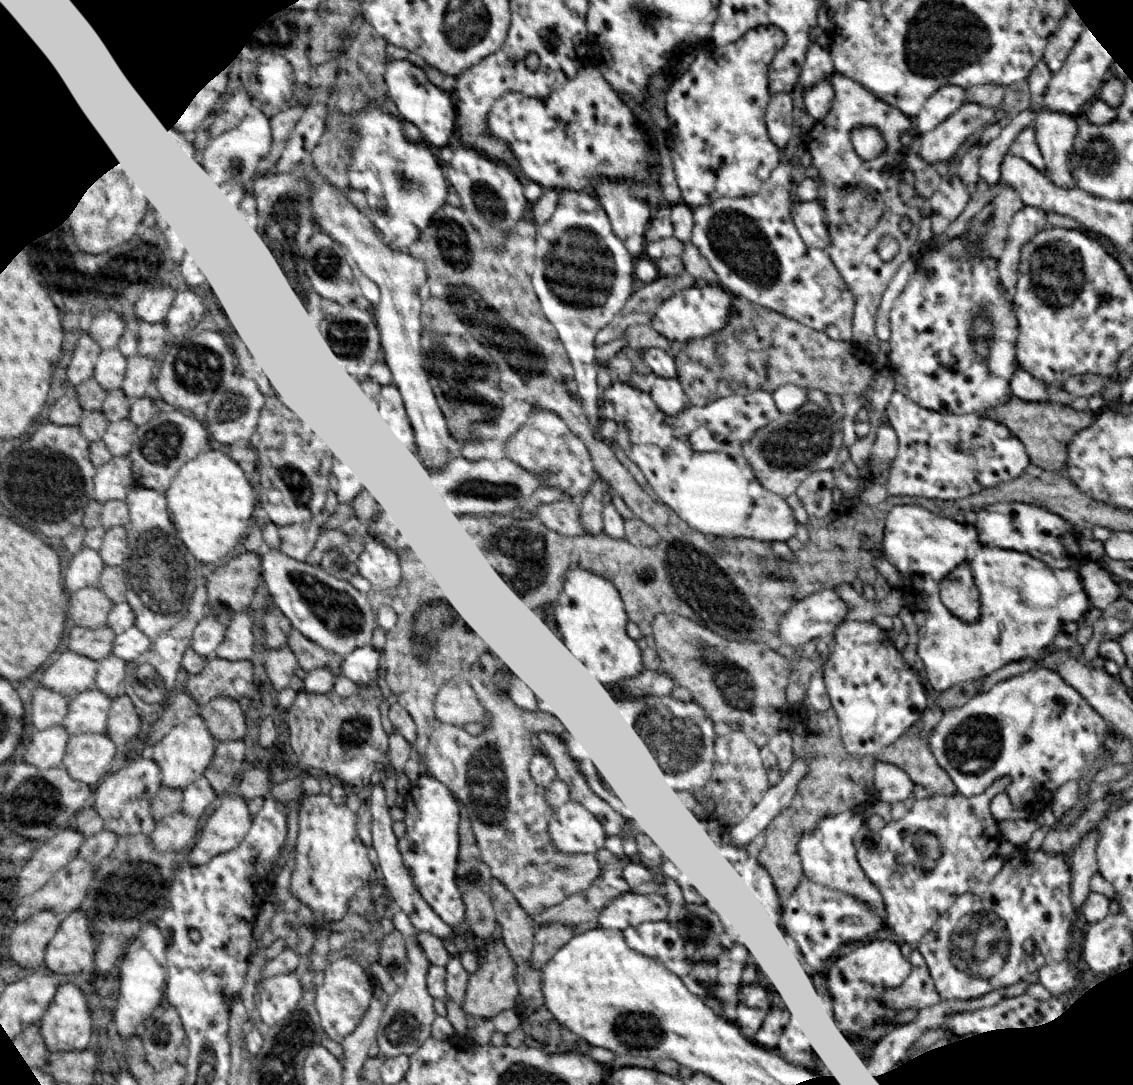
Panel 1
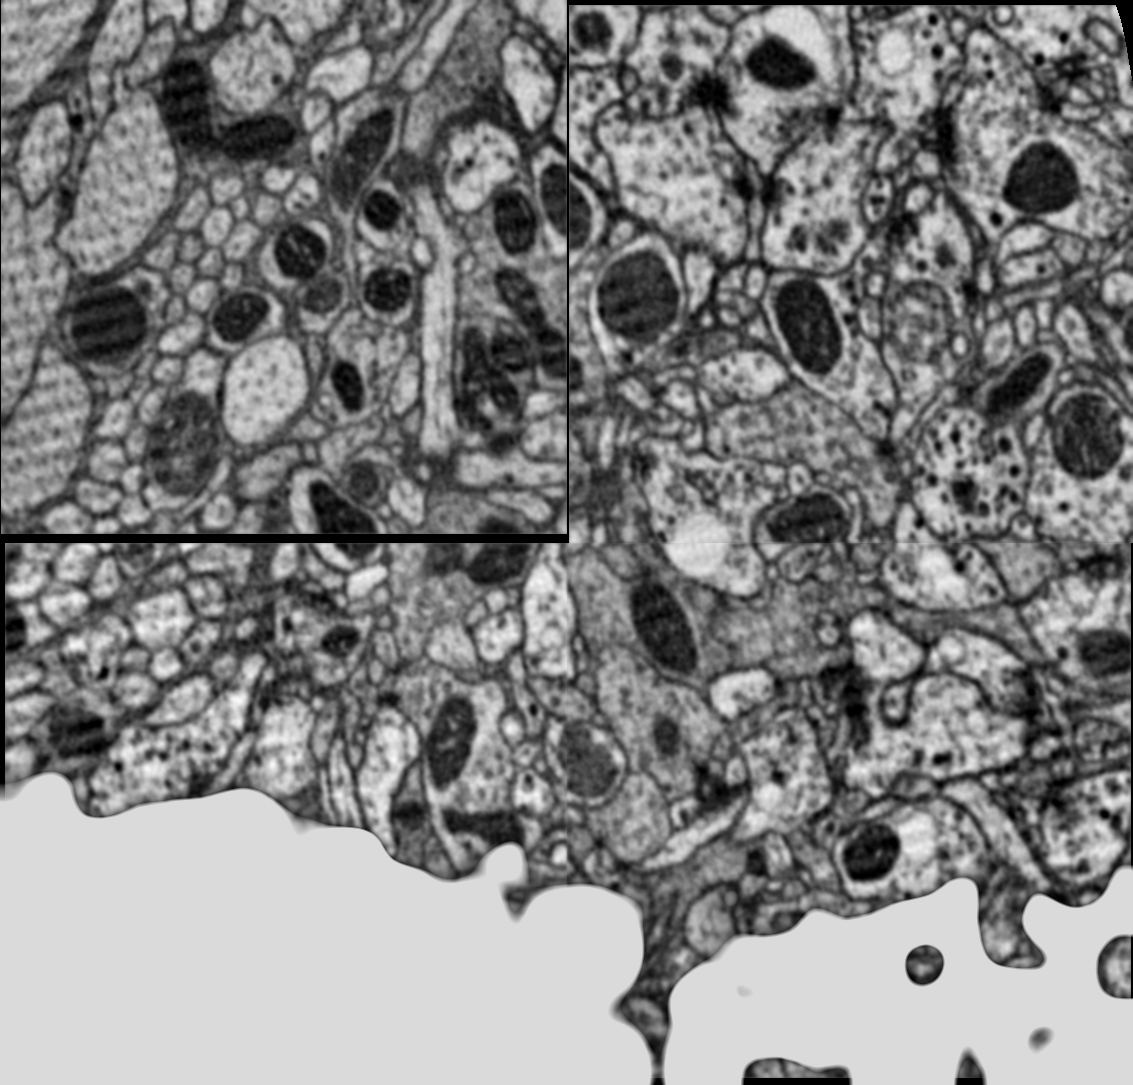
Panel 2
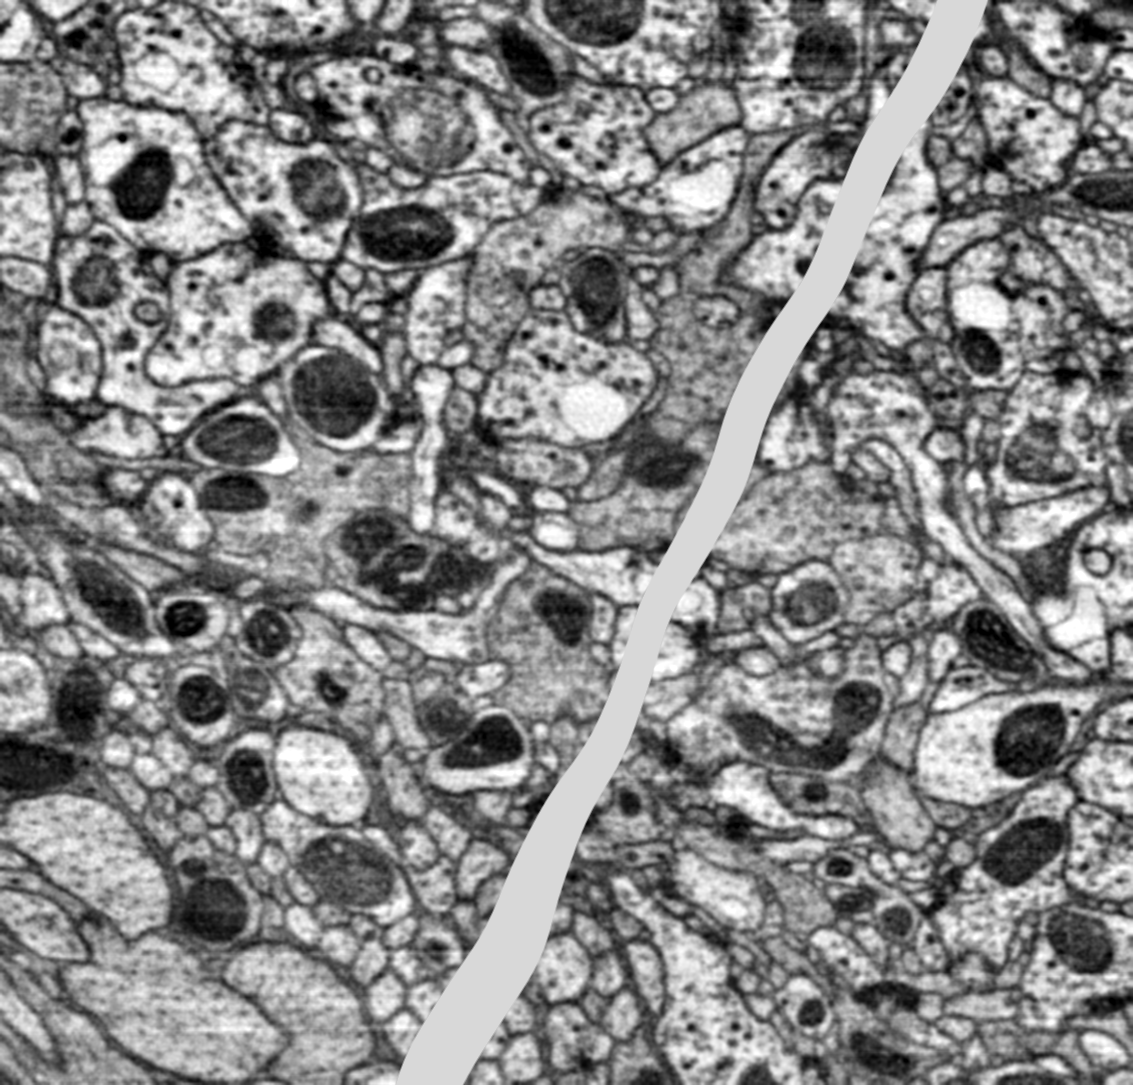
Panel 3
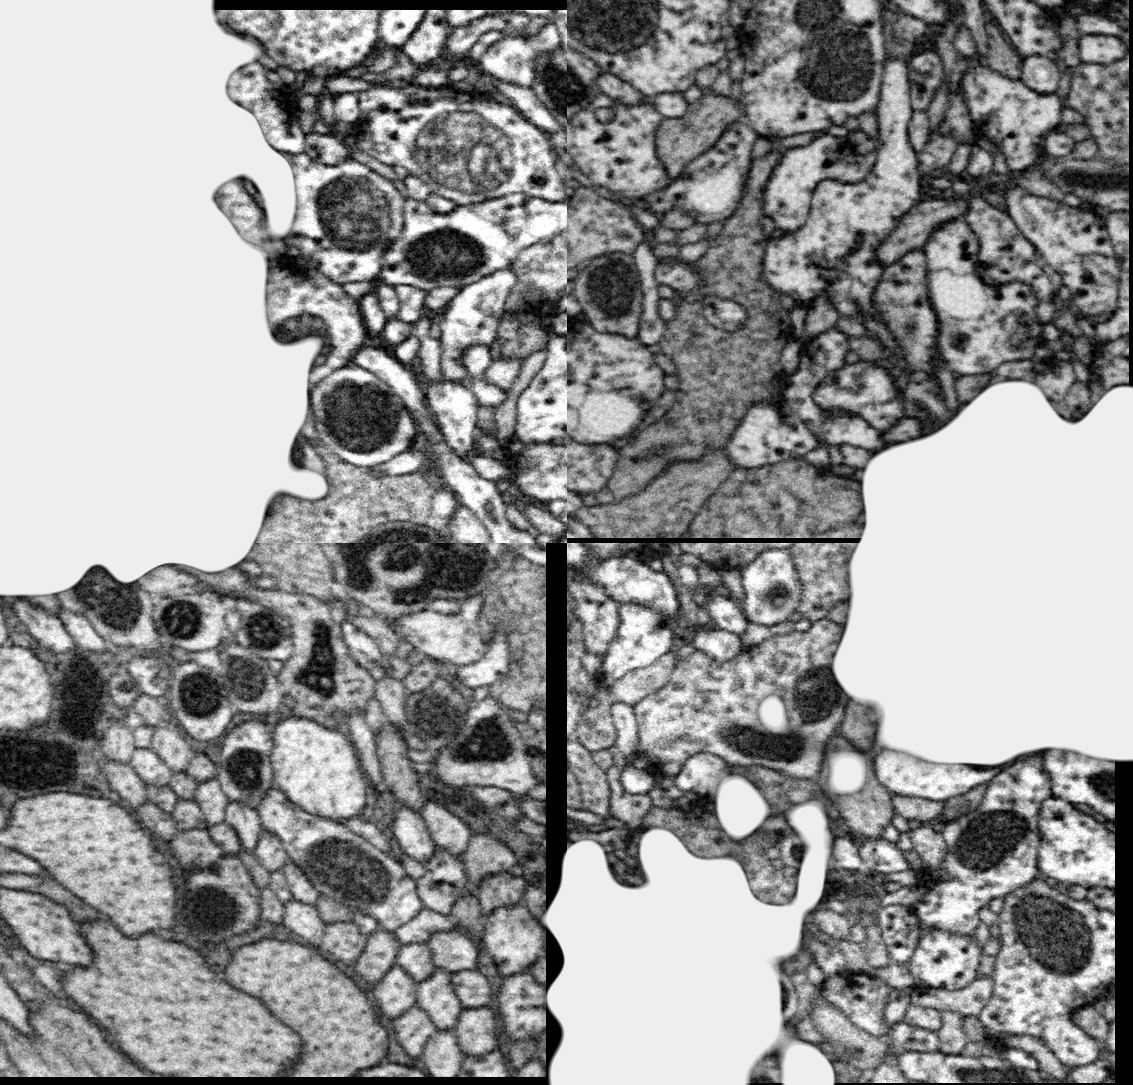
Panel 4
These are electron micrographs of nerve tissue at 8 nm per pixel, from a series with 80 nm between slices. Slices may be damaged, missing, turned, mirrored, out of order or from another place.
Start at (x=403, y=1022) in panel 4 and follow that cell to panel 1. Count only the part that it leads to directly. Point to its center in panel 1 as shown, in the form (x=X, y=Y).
(x=48, y=711)

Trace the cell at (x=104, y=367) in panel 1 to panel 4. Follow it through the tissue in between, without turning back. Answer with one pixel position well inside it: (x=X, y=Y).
(x=150, y=767)

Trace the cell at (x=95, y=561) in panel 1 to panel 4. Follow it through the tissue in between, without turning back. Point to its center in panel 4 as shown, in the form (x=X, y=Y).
(x=300, y=918)

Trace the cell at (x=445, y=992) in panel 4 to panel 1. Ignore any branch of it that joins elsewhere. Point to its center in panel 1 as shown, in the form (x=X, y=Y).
(x=88, y=712)

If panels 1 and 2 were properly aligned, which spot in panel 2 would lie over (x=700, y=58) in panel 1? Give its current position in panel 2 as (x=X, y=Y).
(x=819, y=124)

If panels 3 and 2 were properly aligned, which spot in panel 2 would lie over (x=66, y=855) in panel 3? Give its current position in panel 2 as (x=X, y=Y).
(x=117, y=167)

